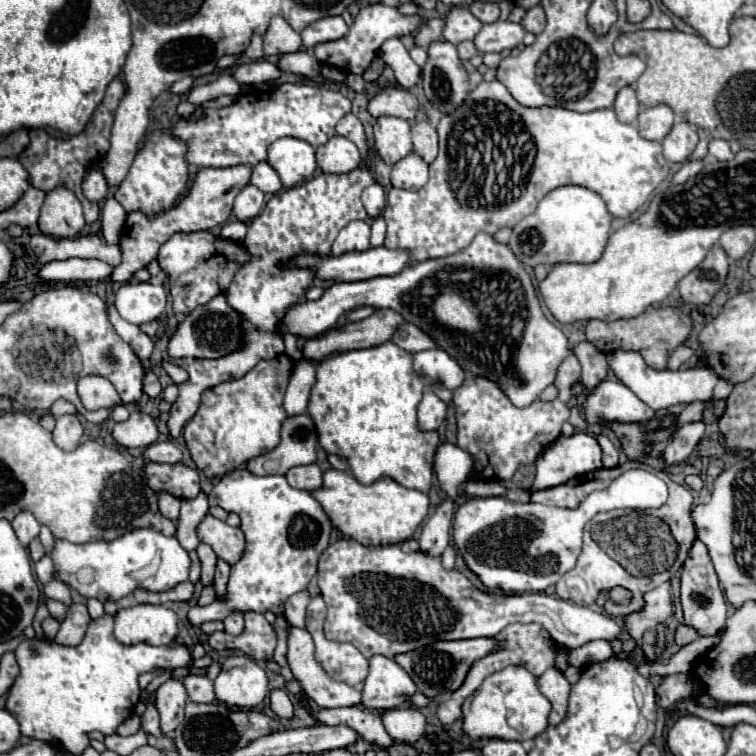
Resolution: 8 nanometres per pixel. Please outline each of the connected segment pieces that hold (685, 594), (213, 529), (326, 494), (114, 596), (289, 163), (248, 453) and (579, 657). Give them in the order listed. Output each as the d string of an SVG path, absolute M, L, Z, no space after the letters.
M699 540L693 542L689 556L681 568L681 606L683 606L683 614L685 614L685 624L693 626L699 632L699 636L715 634L725 626L727 602L725 602L723 590L719 586L717 574L713 570L713 564L709 560L707 548Z
M211 514L205 516L205 520L197 528L199 540L209 544L217 558L223 558L229 566L239 562L245 550L245 536L241 528L231 528L227 522L221 522L213 518Z
M333 468L323 474L323 486L315 490L313 496L319 500L333 526L363 546L387 546L413 538L417 528L427 518L431 506L425 492L405 488L391 478L381 478L375 484L365 486L351 474Z
M135 528L111 542L87 542L73 544L67 540L55 540L51 552L59 580L69 584L85 598L97 598L99 602L121 600L127 594L143 588L149 592L167 592L181 582L189 580L191 558L175 536L165 536L153 528Z
M279 138L271 144L267 162L277 170L285 188L299 186L317 170L315 148L299 138Z
M279 354L271 360L261 360L243 378L231 378L201 394L201 406L185 424L183 438L195 466L209 480L245 466L251 458L261 456L279 444L281 422L287 418L283 394L293 366L295 362L287 354Z
M589 642L579 646L577 650L567 650L567 660L571 666L591 666L595 662L605 662L607 658L613 656L613 650L609 642Z

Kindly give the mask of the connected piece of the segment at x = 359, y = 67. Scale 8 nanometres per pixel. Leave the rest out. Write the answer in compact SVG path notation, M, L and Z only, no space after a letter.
M373 4L373 6L361 8L357 18L353 20L353 26L349 28L349 32L343 38L339 38L335 42L325 42L325 44L315 46L315 56L323 64L329 64L329 66L341 68L349 74L359 74L361 76L373 64L373 60L377 58L379 44L383 44L389 38L401 38L405 34L413 34L421 24L423 24L423 18L419 14L405 16L397 8L389 8L385 4Z

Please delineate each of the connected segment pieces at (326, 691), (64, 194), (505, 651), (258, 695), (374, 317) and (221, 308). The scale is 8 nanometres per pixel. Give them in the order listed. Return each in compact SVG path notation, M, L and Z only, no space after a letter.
M291 628L289 630L289 666L293 676L299 680L301 690L305 692L305 696L315 702L319 708L339 708L339 706L359 706L361 704L361 692L357 692L353 686L345 684L345 682L337 682L333 680L323 666L319 666L319 662L315 662L315 644L311 642L311 634L307 634L307 630L301 628Z
M65 186L49 190L41 206L39 230L47 236L73 238L83 230L83 226L83 206L75 198L75 194L71 194L71 190L67 190Z
M511 624L505 630L501 630L497 636L493 636L493 638L495 638L495 650L491 650L491 654L479 658L479 662L473 662L471 670L467 672L467 678L465 678L463 686L459 690L455 690L455 694L451 694L449 700L439 704L437 718L445 726L451 726L455 720L459 720L463 716L463 712L461 712L463 700L467 696L471 696L489 674L493 674L497 670L503 670L503 668L507 668L511 664L517 664L517 666L527 668L535 676L541 676L549 666L555 666L555 654L559 652L559 648L553 642L551 634L547 634L547 630L543 630L543 626L539 626L539 624Z
M229 656L215 678L217 700L237 708L255 708L263 704L267 690L269 680L265 670L249 656Z
M377 308L369 318L353 324L345 324L339 330L331 330L319 338L307 340L303 346L303 356L309 360L323 360L329 354L373 348L383 342L389 342L403 326L403 318L389 308Z
M225 294L219 298L211 298L211 302L197 306L191 314L185 314L167 342L167 354L171 358L223 358L243 346L243 318L237 310L227 304Z

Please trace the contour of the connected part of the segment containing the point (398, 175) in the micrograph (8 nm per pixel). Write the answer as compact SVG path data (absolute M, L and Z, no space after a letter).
M411 152L407 158L397 162L391 170L391 184L395 188L405 188L405 190L419 190L427 184L427 162L419 158L419 154Z

